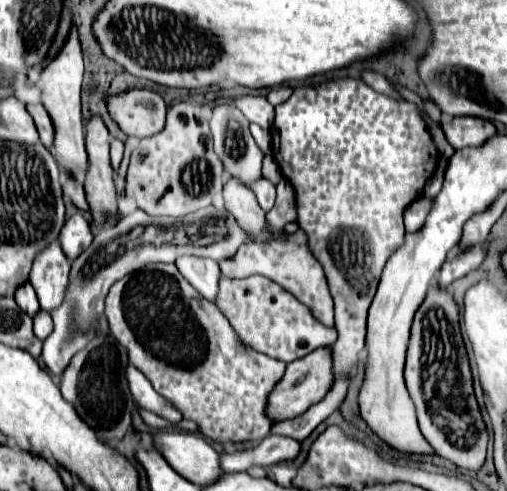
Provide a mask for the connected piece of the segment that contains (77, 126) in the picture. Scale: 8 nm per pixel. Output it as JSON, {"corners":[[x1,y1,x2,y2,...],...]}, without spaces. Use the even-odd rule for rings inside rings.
{"corners":[[71,31,65,47,45,67,45,71,41,73,41,79,37,83,43,93,43,105,55,123,55,159,69,173,73,173,75,167,87,167,83,117,81,117,81,81,83,81,81,45,79,45,75,31]]}

